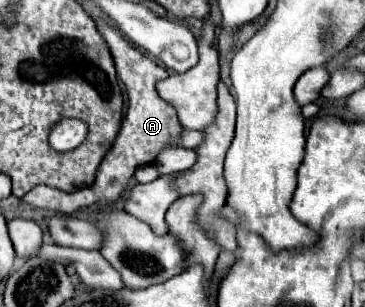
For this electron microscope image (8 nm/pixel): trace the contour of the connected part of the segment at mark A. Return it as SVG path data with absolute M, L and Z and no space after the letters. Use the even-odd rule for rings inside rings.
M98 24L98 30L106 38L106 42L110 44L110 52L112 52L114 62L116 62L118 78L124 82L126 92L128 92L128 110L126 110L126 116L122 122L122 130L120 130L114 146L110 148L110 152L102 160L102 164L98 168L96 182L92 186L86 186L86 188L76 190L72 194L66 194L66 192L50 188L50 186L36 186L26 196L20 198L22 206L38 208L38 210L46 210L52 214L62 214L62 216L72 216L80 210L94 206L94 204L112 206L122 198L136 168L152 164L154 156L158 156L158 152L162 152L166 148L176 148L180 142L180 134L184 128L178 120L178 114L174 112L174 106L166 104L156 92L156 82L160 82L168 76L166 68L158 66L146 54L132 48L118 30L114 30L106 24Z

